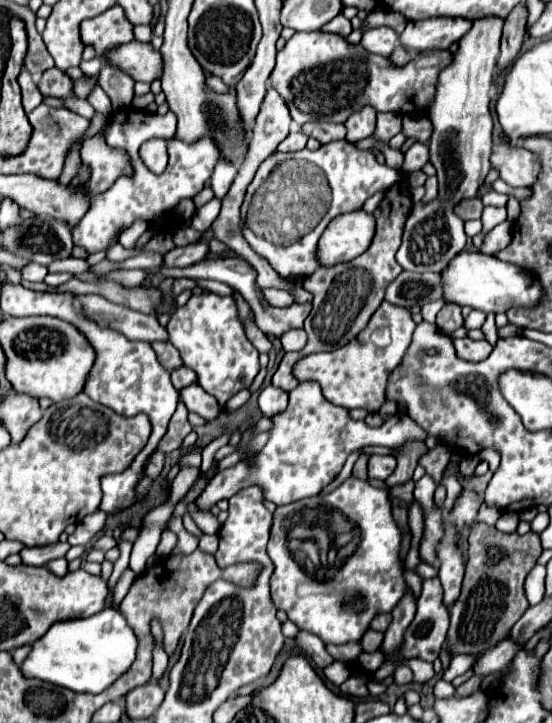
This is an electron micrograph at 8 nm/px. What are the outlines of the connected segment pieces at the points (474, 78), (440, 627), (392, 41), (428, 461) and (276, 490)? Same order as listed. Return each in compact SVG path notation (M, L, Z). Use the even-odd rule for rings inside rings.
M497 16L473 20L473 28L459 40L453 64L439 74L435 102L427 110L433 124L429 152L431 164L437 168L439 194L429 204L415 204L413 214L407 218L403 244L395 256L407 272L441 272L467 244L463 230L465 222L455 214L455 208L463 200L479 196L479 184L485 182L485 176L491 170L493 120L489 112L489 88L501 52L503 22L505 20Z
M437 578L423 580L423 592L417 600L417 614L405 634L403 656L433 662L445 642L449 628L449 608L443 602L443 588Z
M373 28L373 30L365 32L361 38L361 46L367 52L373 52L373 54L379 54L385 58L389 58L393 54L397 42L399 42L399 36L391 28Z
M439 444L435 450L429 450L421 460L419 464L425 468L425 472L439 484L441 482L441 476L447 468L447 462L449 462L449 454L451 450L445 446L445 444Z
M299 384L295 390L289 392L287 410L273 418L271 438L255 456L255 468L239 462L233 468L221 470L207 484L195 504L199 510L209 512L219 500L229 500L233 494L237 494L241 488L247 488L249 484L261 486L265 498L275 502L277 506L291 504L301 498L317 496L341 472L347 456L361 446L383 444L393 448L405 444L405 440L425 440L425 436L427 434L405 412L397 412L379 428L371 428L365 422L351 420L345 408L329 404L321 396L321 388L317 388L317 384Z

